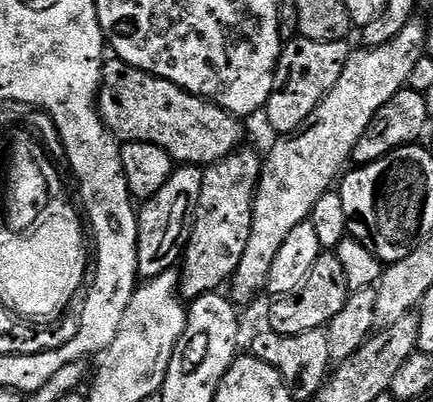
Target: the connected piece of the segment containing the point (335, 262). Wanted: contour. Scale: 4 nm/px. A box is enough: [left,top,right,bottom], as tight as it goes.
[271,254,350,335]

